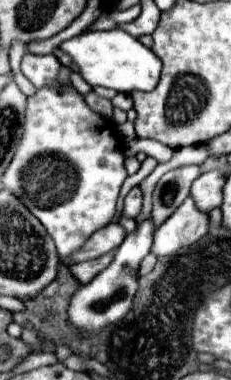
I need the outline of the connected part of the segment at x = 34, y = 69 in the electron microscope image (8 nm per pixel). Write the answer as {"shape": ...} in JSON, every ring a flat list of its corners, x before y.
{"shape":[[25,54,21,60,21,72,37,86,53,86,53,82,57,80,59,74,59,60,53,54,47,56,37,56,37,54]]}

